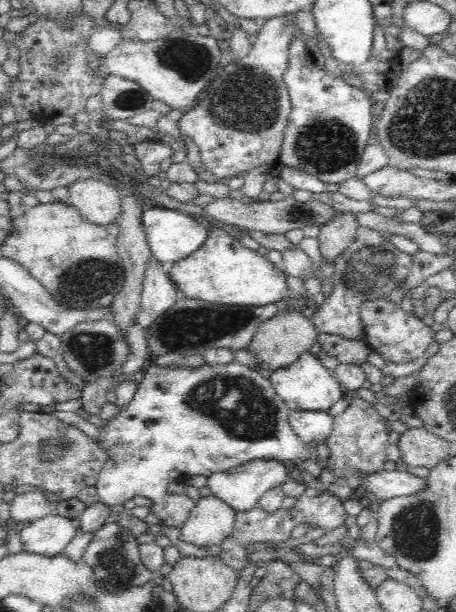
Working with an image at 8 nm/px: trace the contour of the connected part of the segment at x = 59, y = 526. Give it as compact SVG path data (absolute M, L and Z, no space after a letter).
M58 514L22 523L19 531L24 551L48 557L65 555L68 543L80 532L75 521Z

